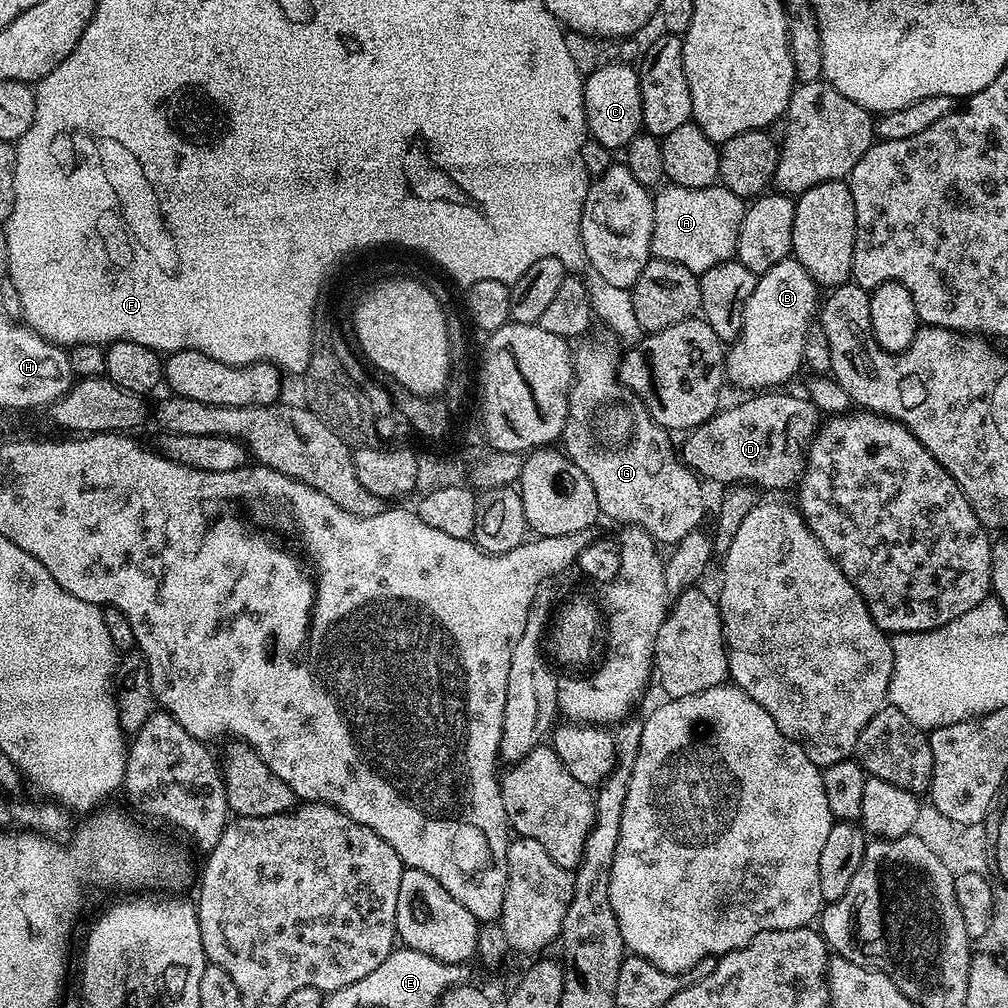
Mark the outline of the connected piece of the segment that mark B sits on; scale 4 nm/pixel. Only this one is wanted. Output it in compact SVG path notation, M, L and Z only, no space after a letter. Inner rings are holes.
M789 258L770 266L770 270L759 273L754 294L746 302L742 330L737 340L731 341L726 352L726 376L740 388L748 390L776 390L795 374L804 364L804 347L808 327L818 312L818 285L808 271L797 260Z

